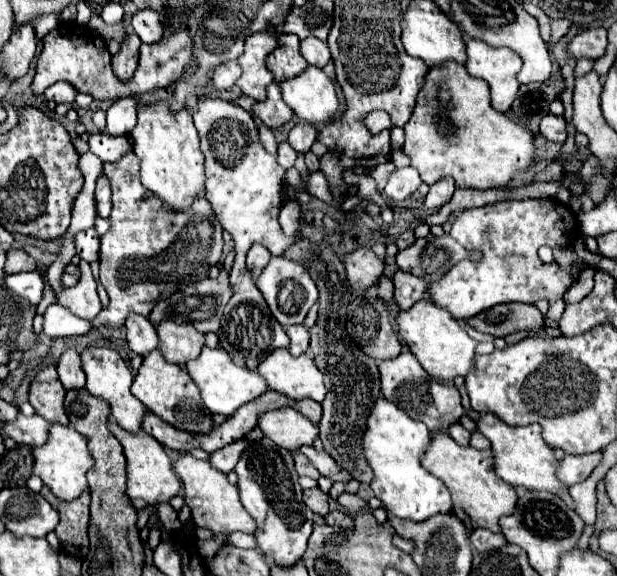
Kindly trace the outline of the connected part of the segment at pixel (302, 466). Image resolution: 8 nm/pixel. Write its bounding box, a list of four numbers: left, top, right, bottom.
[293,452,321,480]

